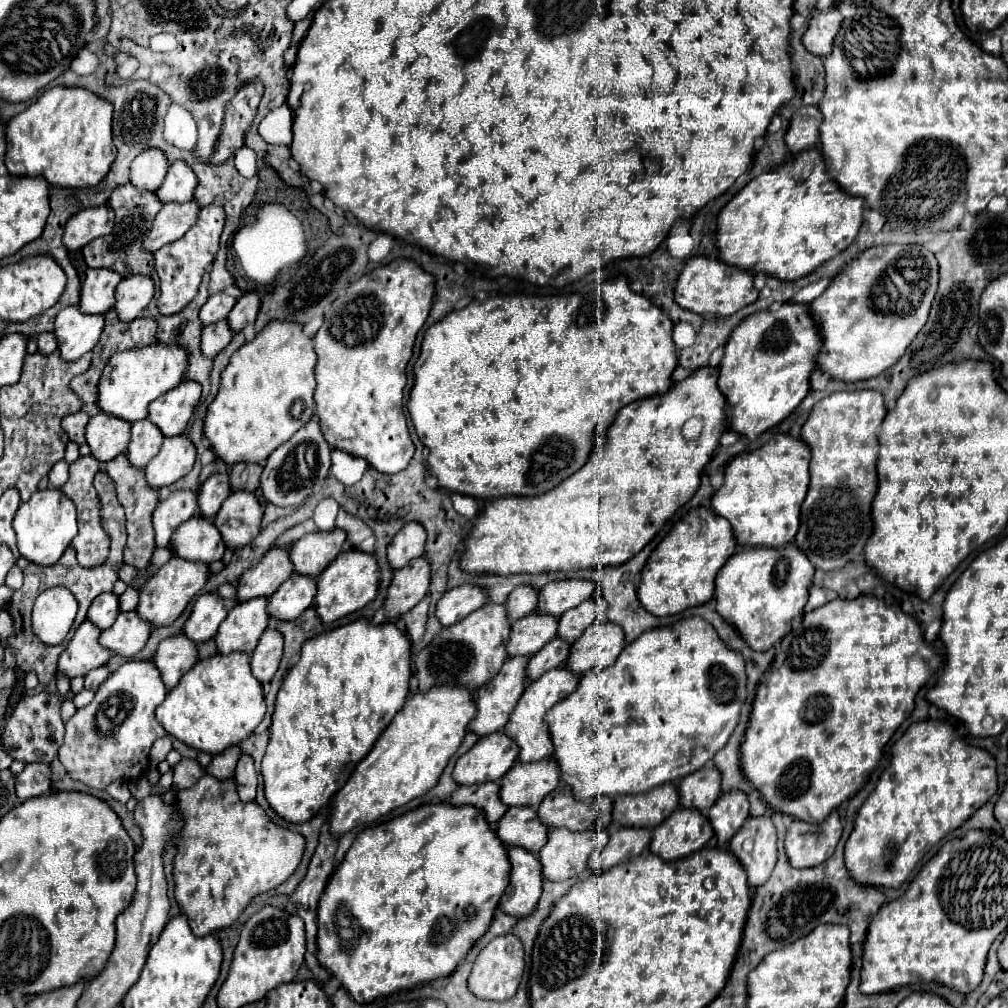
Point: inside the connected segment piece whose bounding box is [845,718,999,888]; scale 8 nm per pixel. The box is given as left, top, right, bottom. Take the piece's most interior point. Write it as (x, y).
(935, 782)

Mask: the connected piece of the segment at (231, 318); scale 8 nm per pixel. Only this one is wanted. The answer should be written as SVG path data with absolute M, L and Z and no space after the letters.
M257 292L243 294L227 316L227 322L231 324L231 330L239 332L239 330L245 328L245 324L253 324L257 314L259 314L259 306L261 306L261 298L259 298Z

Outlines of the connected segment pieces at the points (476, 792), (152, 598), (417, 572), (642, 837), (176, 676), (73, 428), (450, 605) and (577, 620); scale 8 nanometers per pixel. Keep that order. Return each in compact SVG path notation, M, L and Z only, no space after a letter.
M483 782L483 784L475 784L475 786L459 786L453 792L449 802L455 804L455 806L471 804L471 806L477 806L477 808L485 810L487 822L491 824L491 828L495 828L495 822L499 822L499 818L503 818L503 814L507 812L507 806L499 798L499 790L501 790L499 782Z
M173 556L167 564L163 564L155 572L155 576L151 576L143 584L139 592L139 606L137 606L139 616L155 626L173 624L187 608L187 604L193 600L193 596L205 586L207 578L209 578L209 566L199 566L199 562L183 562L183 558Z
M427 556L411 560L403 570L395 570L387 592L385 610L391 620L409 612L427 592L431 580L431 564Z
M619 828L609 836L609 842L603 846L603 850L599 850L591 862L589 868L599 874L605 872L609 868L613 868L619 862L625 862L633 856L639 856L645 846L649 846L651 842L651 832L647 828Z
M185 634L165 638L153 656L153 662L159 668L167 688L173 688L181 680L181 676L195 666L197 660L197 644Z
M85 410L63 416L61 426L67 432L69 440L73 440L77 444L85 444L85 424L87 424L87 420L89 420L89 414Z
M463 584L443 594L443 598L437 604L437 618L443 626L453 626L471 612L485 606L487 602L489 602L487 588Z
M589 598L583 604L567 610L559 618L559 636L567 642L575 642L585 628L589 628L599 616L605 614L605 606L597 598Z

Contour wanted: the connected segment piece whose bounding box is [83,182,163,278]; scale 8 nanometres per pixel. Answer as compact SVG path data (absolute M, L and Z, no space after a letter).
M131 182L117 186L109 196L109 206L115 210L115 228L109 236L97 238L83 248L83 256L89 268L109 268L119 272L123 278L131 274L151 274L153 272L153 254L143 250L143 234L151 230L151 222L155 214L163 208L157 194L151 190L139 190L131 186Z

